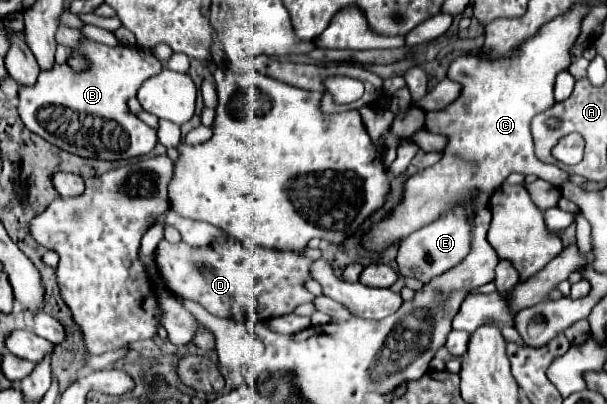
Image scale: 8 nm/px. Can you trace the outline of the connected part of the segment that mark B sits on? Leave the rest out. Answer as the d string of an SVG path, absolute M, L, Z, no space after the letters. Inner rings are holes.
M83 38L77 48L73 50L81 58L87 60L85 70L77 72L65 64L53 62L53 70L41 70L37 82L33 86L19 86L19 96L17 96L17 110L23 120L23 124L45 138L47 142L59 146L65 152L83 156L83 158L101 158L101 160L125 160L125 158L135 158L141 154L149 154L155 144L157 144L157 130L149 128L145 122L141 122L129 108L127 108L127 98L135 96L139 86L161 72L161 62L141 46L105 46L93 40ZM97 138L97 148L91 144L91 140Z

